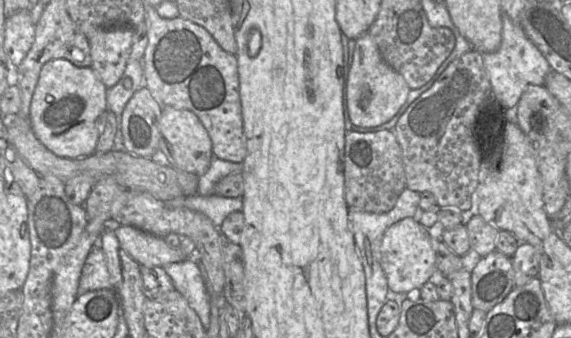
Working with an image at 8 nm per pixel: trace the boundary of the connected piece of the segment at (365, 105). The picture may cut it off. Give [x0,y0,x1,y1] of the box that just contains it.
[345,32,410,127]

